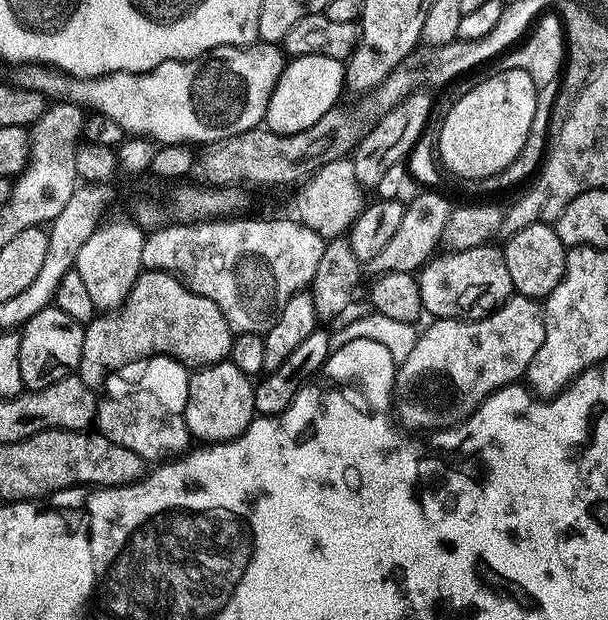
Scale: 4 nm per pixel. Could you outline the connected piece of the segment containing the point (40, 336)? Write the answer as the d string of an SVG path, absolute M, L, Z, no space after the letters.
M49 306L33 318L29 318L21 329L21 378L24 389L34 390L53 386L53 382L61 382L61 378L72 375L78 369L83 345L84 325L78 324L65 310Z

